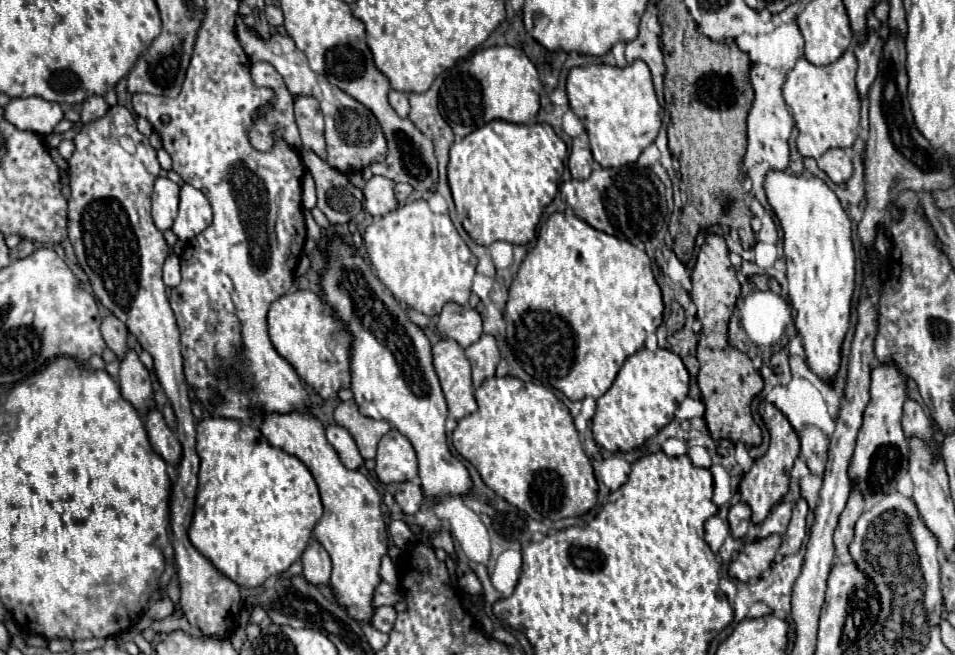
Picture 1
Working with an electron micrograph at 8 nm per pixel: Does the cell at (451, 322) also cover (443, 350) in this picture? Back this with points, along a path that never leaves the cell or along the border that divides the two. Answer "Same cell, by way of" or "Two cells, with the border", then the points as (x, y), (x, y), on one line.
Two cells, with the border (441, 337), (447, 337), (455, 340), (455, 342), (458, 342), (459, 346), (461, 346), (461, 348), (464, 349)

